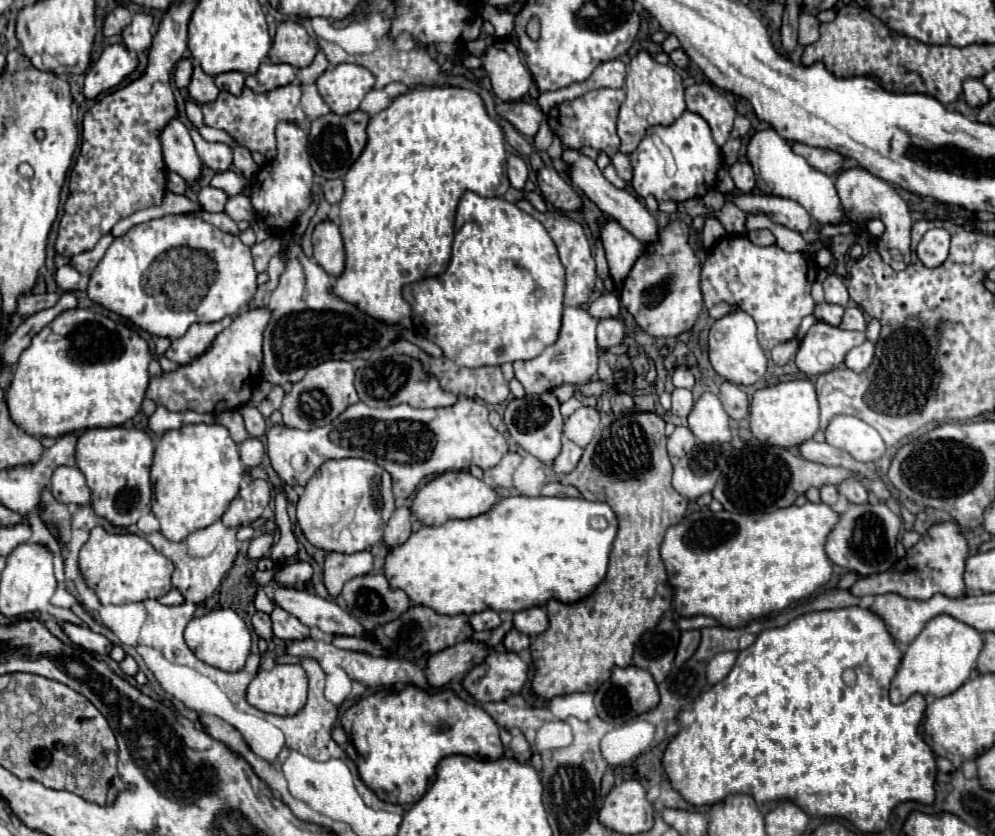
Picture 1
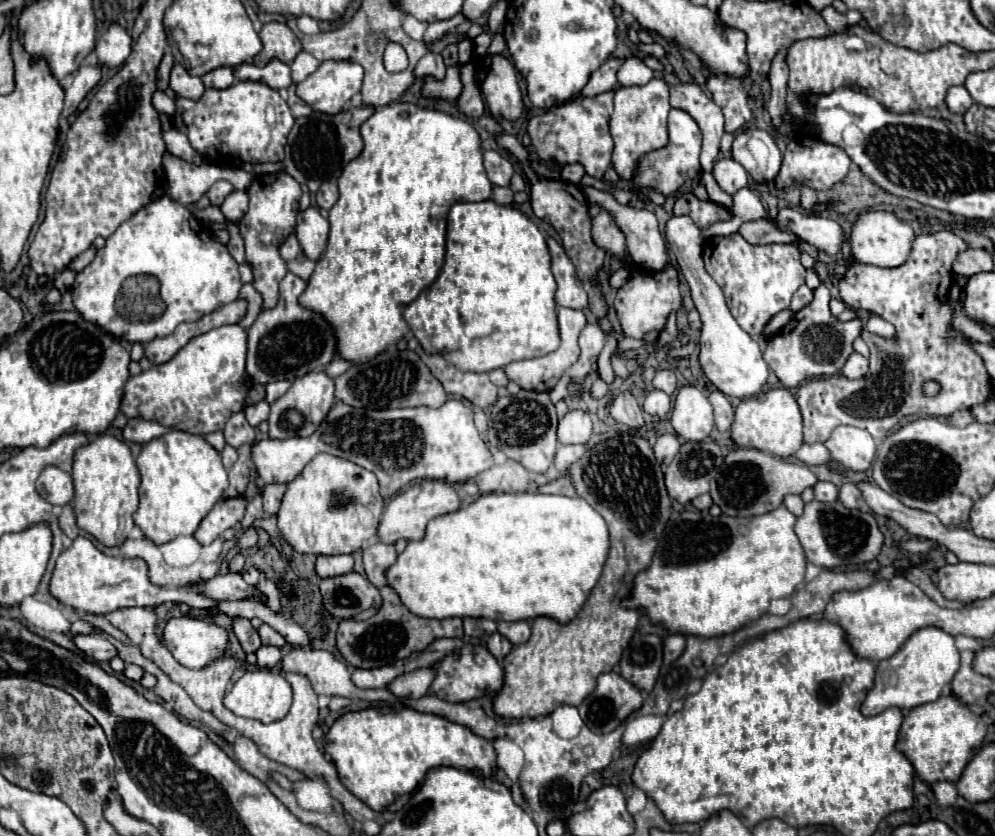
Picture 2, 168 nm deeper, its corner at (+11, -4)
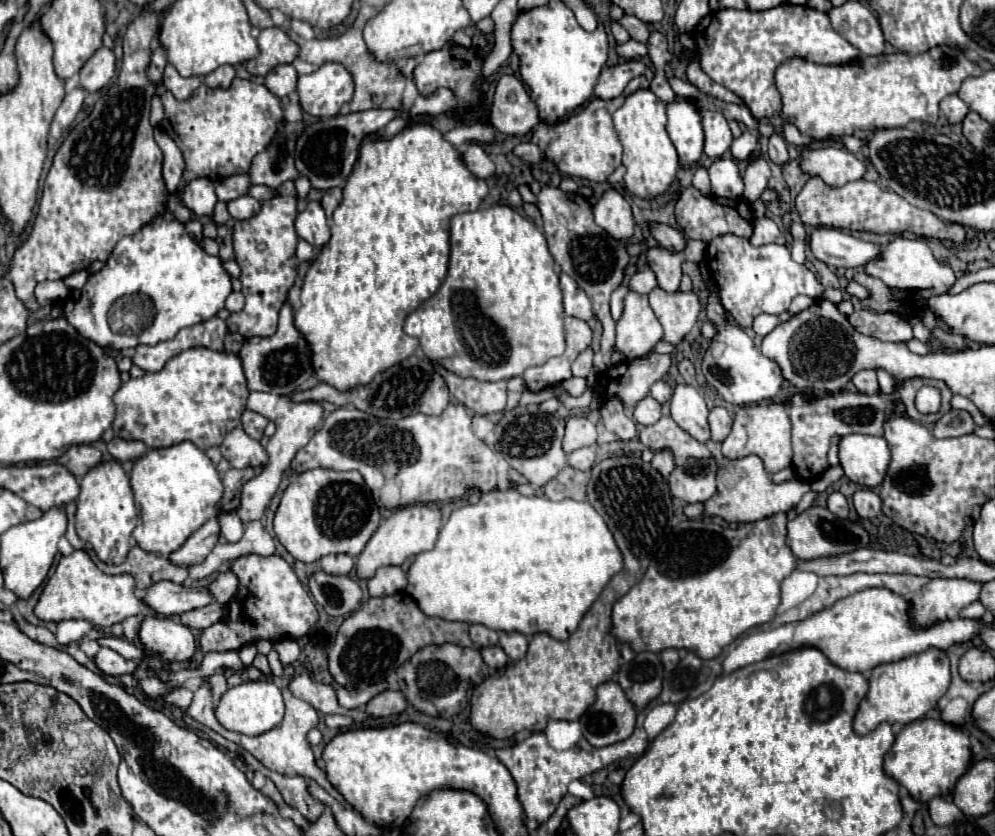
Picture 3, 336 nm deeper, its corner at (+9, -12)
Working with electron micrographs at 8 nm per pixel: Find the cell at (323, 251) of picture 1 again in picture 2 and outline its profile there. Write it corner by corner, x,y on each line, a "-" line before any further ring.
310,206
296,220
296,238
308,260
318,262
328,244
328,220
320,216
318,208

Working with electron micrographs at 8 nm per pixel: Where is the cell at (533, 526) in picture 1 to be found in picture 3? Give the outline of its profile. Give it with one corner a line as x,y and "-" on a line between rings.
494,488
480,492
478,504
466,504
450,514
438,534
436,546
418,554
412,562
406,592
416,598
428,616
484,624
494,630
520,632
526,636
546,632
562,642
578,628
586,610
622,566
622,552
604,518
590,502
552,502
544,496
522,496
516,488

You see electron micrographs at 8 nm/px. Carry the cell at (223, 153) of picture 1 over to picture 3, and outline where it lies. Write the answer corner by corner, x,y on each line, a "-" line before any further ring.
160,127
154,129
154,140
160,146
163,154
162,176
164,176
166,188
170,192
176,192
178,186
180,186
180,182
182,182
182,168
184,168
182,152
174,144
174,140
168,138
166,132

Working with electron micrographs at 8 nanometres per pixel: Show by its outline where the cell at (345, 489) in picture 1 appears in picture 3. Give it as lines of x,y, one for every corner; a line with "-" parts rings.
314,468
298,474
284,490
274,516
274,534
296,560
316,562
326,554
358,556
378,524
378,506
358,472

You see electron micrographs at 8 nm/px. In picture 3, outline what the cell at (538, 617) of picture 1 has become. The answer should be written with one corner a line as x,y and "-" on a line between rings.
500,632
500,646
510,660
522,660
522,656
526,656
526,650
528,650
528,640
518,632
512,632
512,634

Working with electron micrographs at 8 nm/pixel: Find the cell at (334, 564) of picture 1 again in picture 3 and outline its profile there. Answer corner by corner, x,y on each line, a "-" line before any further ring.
328,554
320,558
320,568
328,574
350,574
354,568
354,558
348,554

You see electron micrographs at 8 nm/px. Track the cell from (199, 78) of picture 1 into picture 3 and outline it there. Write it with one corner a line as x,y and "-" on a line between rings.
168,64
166,70
164,70
164,76
162,76
162,84
164,84
166,90
170,90
176,98
182,98
182,100
184,100
186,96
190,96
190,92
192,92
194,88
200,86
200,78
198,78
198,76
184,78
184,76
178,74
178,70
176,70
172,64

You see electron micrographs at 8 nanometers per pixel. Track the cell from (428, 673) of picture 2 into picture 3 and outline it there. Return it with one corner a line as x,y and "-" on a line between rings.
384,690
364,706
364,712
372,718
382,718
382,716
390,716
390,714
400,714
406,706
408,706
406,696
402,696
402,692

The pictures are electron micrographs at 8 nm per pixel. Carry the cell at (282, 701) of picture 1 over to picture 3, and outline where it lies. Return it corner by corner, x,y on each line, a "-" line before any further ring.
270,680
244,682
236,688
228,688
216,706
218,722
226,730
246,734
246,736
260,736
262,732
268,732
270,728
274,728
282,722
282,716
284,716
282,694
280,694
280,688

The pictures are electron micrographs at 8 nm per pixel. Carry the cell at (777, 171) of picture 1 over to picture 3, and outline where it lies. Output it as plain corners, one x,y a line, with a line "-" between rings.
742,132
740,138
736,138
730,146
730,152
734,154
736,160
748,160
756,154
758,150
758,140
752,132

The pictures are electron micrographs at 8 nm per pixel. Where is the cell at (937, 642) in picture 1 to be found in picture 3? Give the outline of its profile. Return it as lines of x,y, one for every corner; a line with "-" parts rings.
928,648
926,652
912,654
898,662
878,664
872,670
868,682
870,682
870,690
862,698
852,724
856,734
866,734
882,722
910,724
914,720
920,720
946,694
950,686
950,660
944,650

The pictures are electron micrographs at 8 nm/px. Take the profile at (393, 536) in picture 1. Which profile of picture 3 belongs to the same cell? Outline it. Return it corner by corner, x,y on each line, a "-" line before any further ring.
384,566
378,568
372,580
368,580
368,594
372,598
382,598
382,596
402,592
406,586
408,586
406,574
398,566

